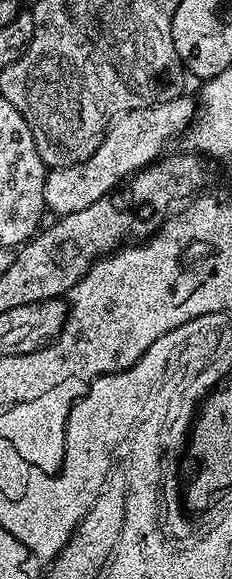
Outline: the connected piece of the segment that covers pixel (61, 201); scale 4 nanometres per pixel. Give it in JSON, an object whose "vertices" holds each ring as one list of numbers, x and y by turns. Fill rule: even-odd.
{"vertices":[[181,95,162,103,143,105,119,114,109,124,98,151,94,151,90,159,70,167,51,170,45,176,44,203,47,212,56,213,52,215,62,218,74,211,82,211,85,207,90,207,90,203,98,203,98,199,111,193,125,179,131,178,141,169,147,169,165,152,163,149,179,133,187,134,197,116,197,102,193,98,191,101,187,95]]}

